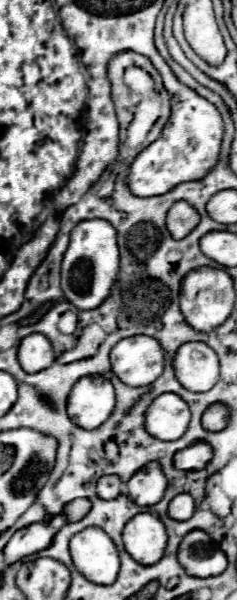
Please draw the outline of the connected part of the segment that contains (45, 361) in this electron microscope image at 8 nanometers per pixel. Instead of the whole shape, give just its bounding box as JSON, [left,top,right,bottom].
[18,333,54,373]

